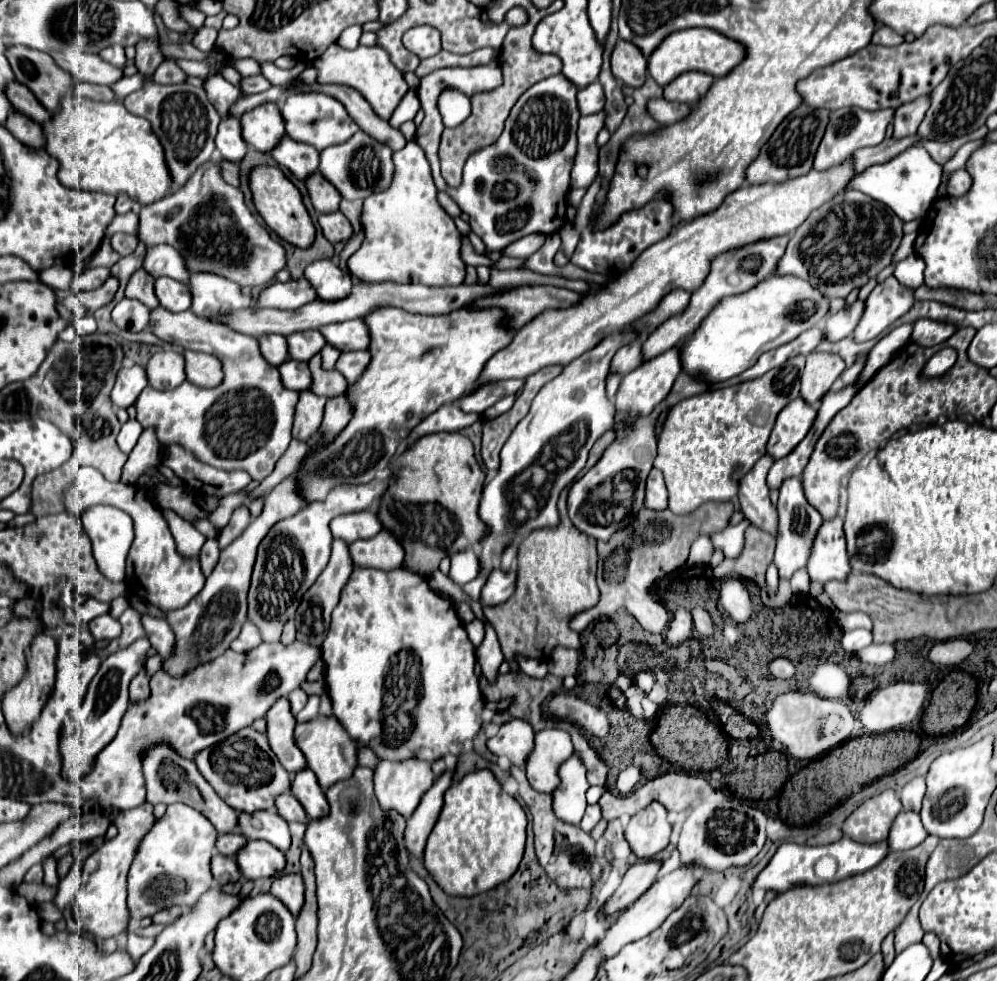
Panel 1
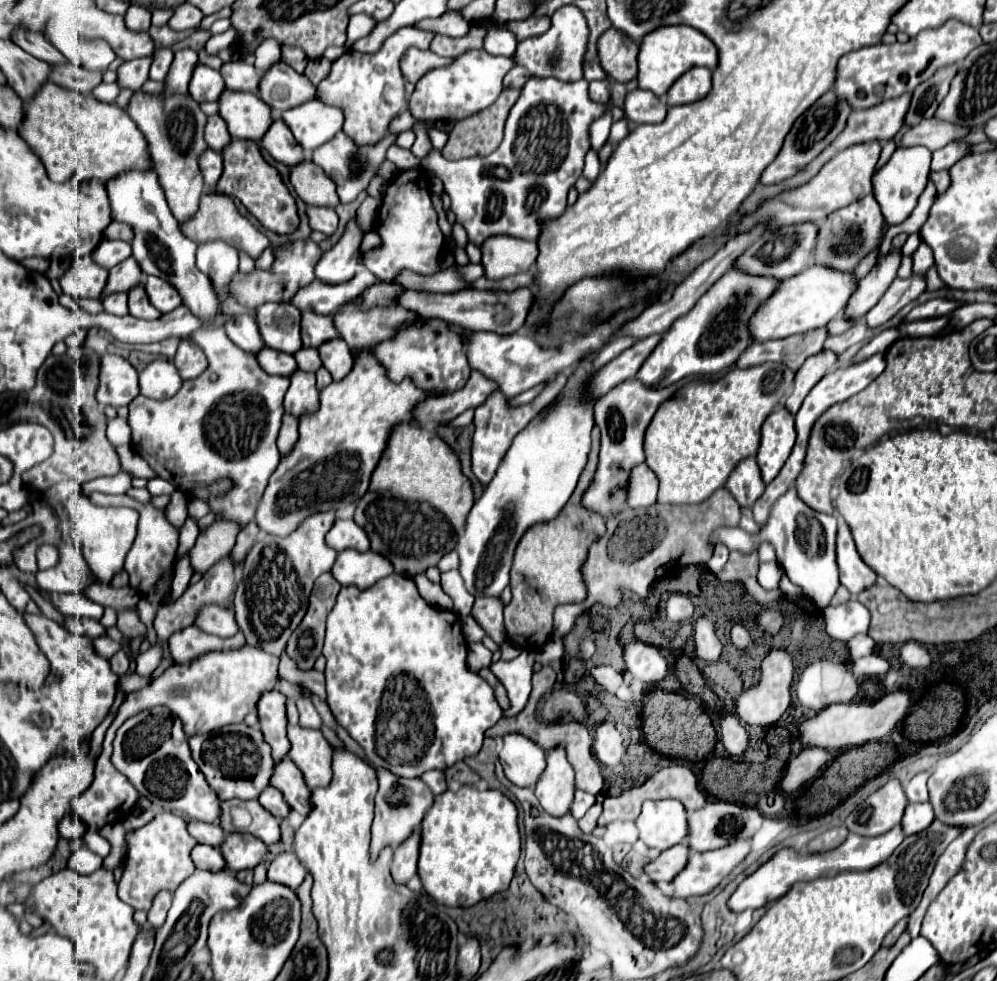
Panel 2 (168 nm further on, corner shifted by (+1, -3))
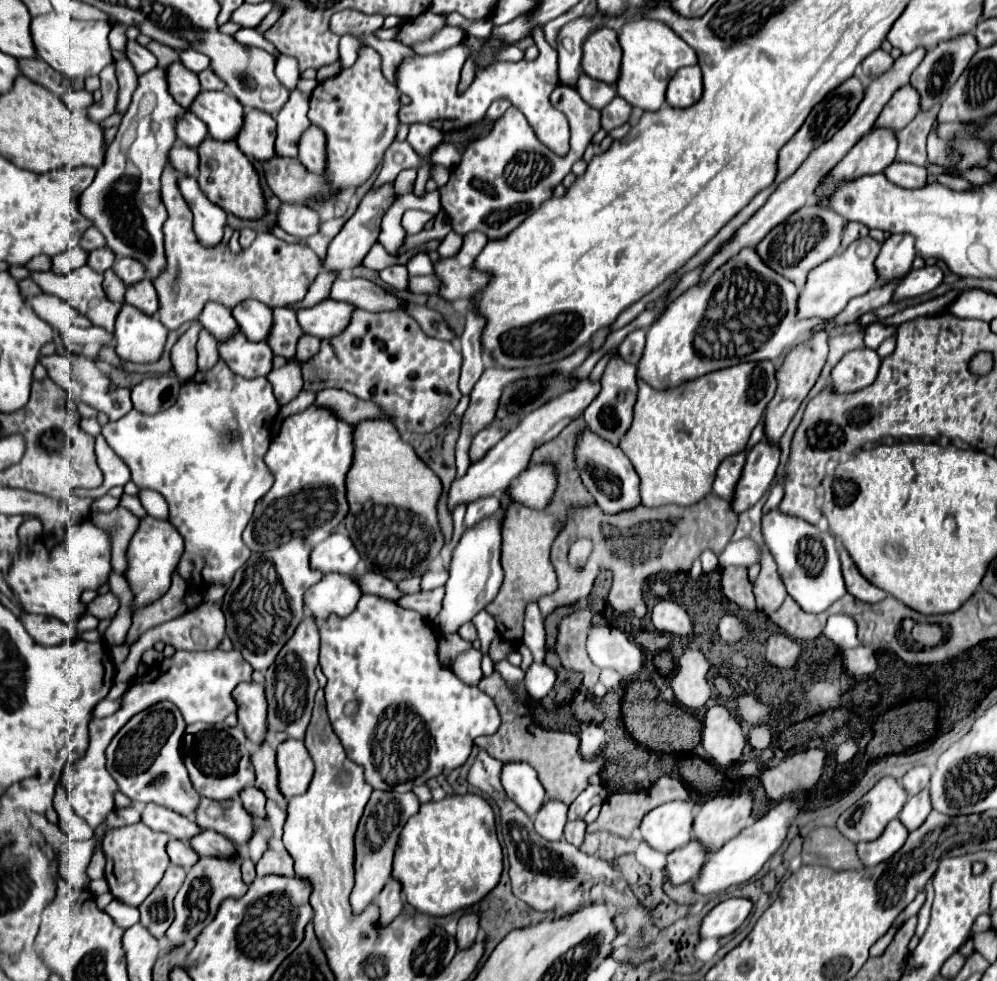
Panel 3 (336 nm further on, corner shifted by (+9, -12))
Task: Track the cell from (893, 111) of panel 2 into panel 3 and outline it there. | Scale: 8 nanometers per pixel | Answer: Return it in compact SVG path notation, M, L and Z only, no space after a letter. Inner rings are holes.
M907 84L903 88L899 88L891 100L885 104L885 108L881 110L879 118L875 120L873 128L887 128L893 132L899 132L901 128L905 128L919 112L917 108L919 100L917 100L917 92L913 92L913 88Z

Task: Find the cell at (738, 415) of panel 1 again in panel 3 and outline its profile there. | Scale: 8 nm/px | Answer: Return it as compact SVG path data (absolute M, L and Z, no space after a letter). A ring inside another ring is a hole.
M769 360L757 364L753 362L737 364L733 368L713 372L713 376L703 376L703 380L697 380L697 384L685 384L685 388L677 388L677 392L653 392L647 384L639 382L635 420L629 432L621 438L619 448L633 462L641 478L643 506L651 508L665 504L689 506L703 500L711 492L711 484L715 480L719 464L733 454L745 452L749 434L761 420L767 404L775 396L775 390L777 390L775 366Z

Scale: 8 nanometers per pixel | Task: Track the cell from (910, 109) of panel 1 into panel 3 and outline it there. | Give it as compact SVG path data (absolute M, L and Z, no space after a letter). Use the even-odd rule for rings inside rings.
M973 34L969 36L957 36L957 40L949 40L945 44L939 44L937 48L929 50L923 58L923 62L915 68L915 72L911 74L909 84L919 92L921 96L921 110L927 112L931 110L937 102L943 100L943 96L947 94L947 90L957 82L959 74L965 70L965 64L969 64L969 60L973 58L973 54L977 52L977 40Z

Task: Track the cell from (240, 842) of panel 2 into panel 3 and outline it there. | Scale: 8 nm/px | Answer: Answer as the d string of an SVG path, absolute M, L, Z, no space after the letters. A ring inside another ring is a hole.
M203 830L201 836L195 836L191 840L191 846L193 850L199 854L199 856L217 856L217 858L233 858L237 856L237 846L227 840L225 836L217 834L217 832L209 832L209 830Z

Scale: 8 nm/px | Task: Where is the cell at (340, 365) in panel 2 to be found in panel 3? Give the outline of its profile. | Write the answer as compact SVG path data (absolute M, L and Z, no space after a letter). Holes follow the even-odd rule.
M305 334L305 336L299 340L299 344L297 344L297 360L307 362L311 356L315 356L315 354L319 352L319 344L321 344L321 342L319 342L315 336Z

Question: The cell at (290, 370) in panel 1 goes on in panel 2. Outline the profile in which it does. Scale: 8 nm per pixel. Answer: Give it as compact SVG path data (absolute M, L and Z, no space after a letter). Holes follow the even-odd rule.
M263 347L255 355L255 359L261 365L261 369L263 371L269 371L271 375L289 377L297 369L297 363L295 363L293 355L285 355L283 351L273 351L271 347Z

